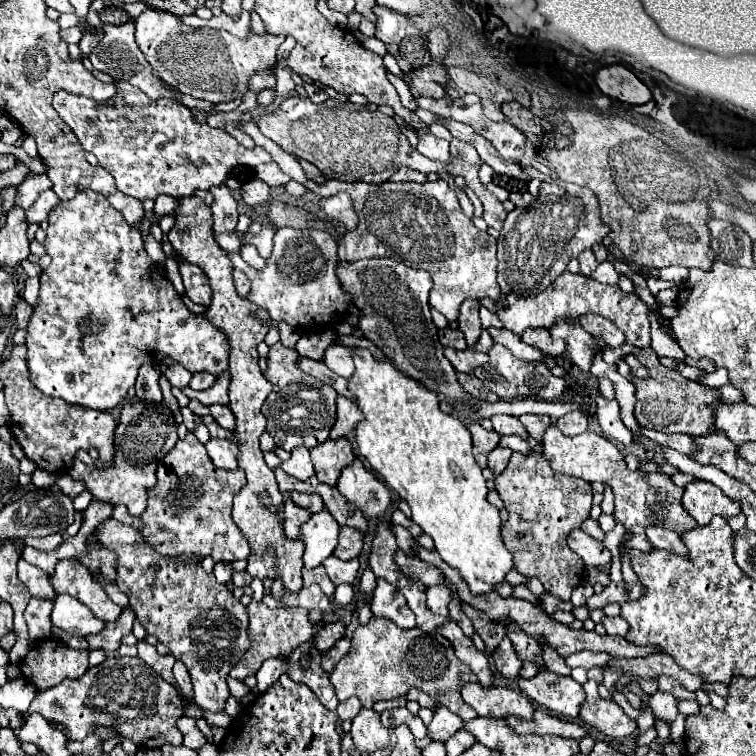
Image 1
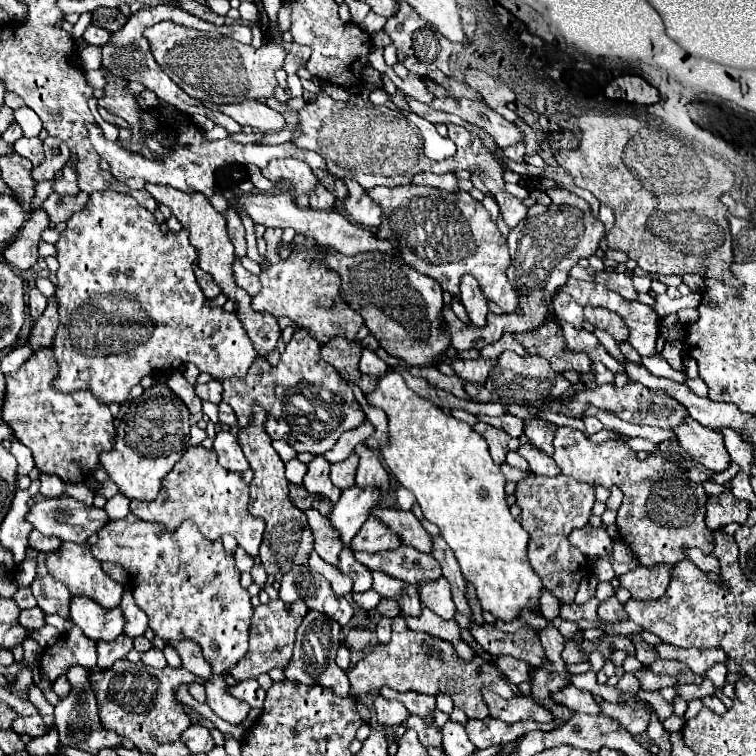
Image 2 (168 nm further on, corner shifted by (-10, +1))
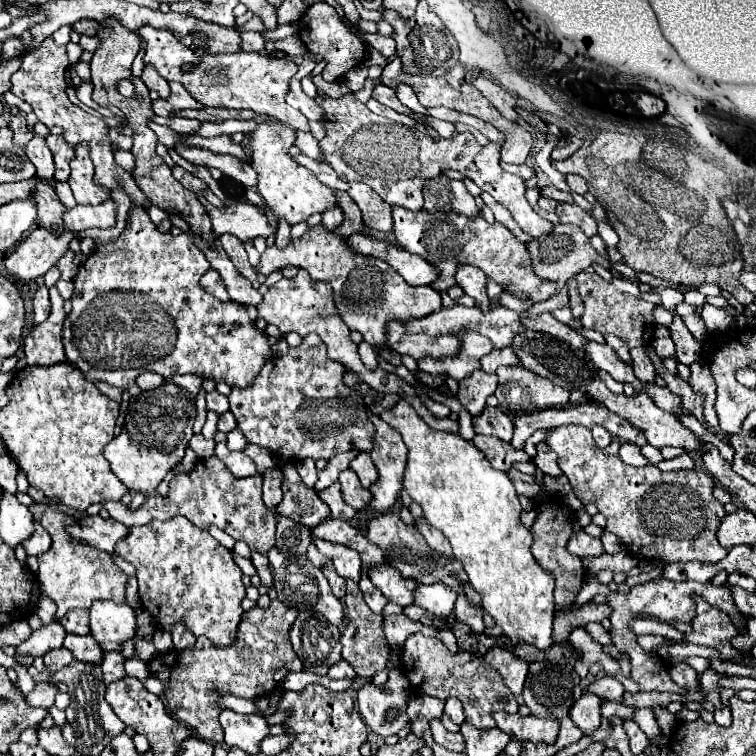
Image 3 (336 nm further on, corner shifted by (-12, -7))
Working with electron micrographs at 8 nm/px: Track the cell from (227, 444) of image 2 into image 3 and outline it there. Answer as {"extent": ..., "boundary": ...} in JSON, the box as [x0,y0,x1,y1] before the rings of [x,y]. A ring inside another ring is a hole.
{"extent":[216,441,256,477],"boundary":[[[218,441],[216,443],[216,457],[220,461],[226,463],[226,467],[236,475],[236,477],[250,477],[250,475],[256,475],[256,465],[254,461],[244,455],[244,453],[238,453],[238,451],[230,451],[226,441]]]}

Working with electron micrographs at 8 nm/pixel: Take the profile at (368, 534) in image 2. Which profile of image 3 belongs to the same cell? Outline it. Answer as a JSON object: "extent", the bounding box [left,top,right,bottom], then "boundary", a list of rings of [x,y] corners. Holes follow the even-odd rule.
{"extent":[366,511,470,591],"boundary":[[[392,511],[370,519],[366,537],[384,551],[384,559],[392,567],[396,567],[400,571],[400,575],[404,575],[404,577],[412,577],[414,581],[424,583],[424,585],[432,585],[432,583],[444,581],[454,591],[464,591],[466,587],[470,587],[468,585],[468,577],[464,573],[464,567],[456,559],[448,559],[448,557],[440,555],[438,551],[434,551],[432,547],[428,547],[424,543],[424,537],[420,535],[420,531],[416,531],[412,525],[402,523],[400,517],[396,513],[392,513]]]}

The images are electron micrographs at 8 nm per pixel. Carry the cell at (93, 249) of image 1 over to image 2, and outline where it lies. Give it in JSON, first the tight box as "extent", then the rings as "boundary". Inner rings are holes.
{"extent":[52,191,256,405],"boundary":[[[96,191],[90,195],[90,201],[86,203],[86,207],[78,213],[74,213],[68,223],[66,223],[66,229],[60,233],[60,239],[56,243],[56,259],[60,263],[56,275],[58,275],[58,283],[56,283],[56,299],[58,299],[58,313],[60,313],[60,319],[62,319],[62,325],[58,327],[56,335],[54,335],[54,343],[52,343],[52,353],[58,361],[58,375],[52,379],[52,387],[60,393],[74,393],[74,391],[90,391],[96,399],[104,401],[104,403],[118,403],[122,405],[128,395],[130,395],[130,389],[134,385],[138,385],[146,375],[150,375],[152,371],[160,371],[160,369],[178,369],[182,367],[184,363],[194,363],[200,371],[204,373],[210,373],[214,379],[226,379],[226,377],[242,377],[246,375],[248,367],[252,365],[252,361],[256,359],[256,351],[242,327],[242,323],[238,321],[236,313],[228,313],[224,311],[222,307],[208,307],[206,305],[206,297],[202,293],[202,289],[198,287],[196,283],[196,277],[194,277],[194,267],[192,267],[192,261],[196,261],[198,253],[196,249],[190,245],[188,241],[188,231],[182,229],[178,233],[172,233],[168,231],[162,233],[156,219],[144,209],[140,207],[130,195],[122,195],[122,193],[116,193],[116,191]]]}

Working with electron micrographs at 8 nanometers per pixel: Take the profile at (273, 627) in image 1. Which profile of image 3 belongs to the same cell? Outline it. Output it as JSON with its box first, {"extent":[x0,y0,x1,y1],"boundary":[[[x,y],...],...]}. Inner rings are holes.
{"extent":[148,599,302,743],"boundary":[[[276,599],[268,609],[252,607],[250,611],[244,611],[238,623],[236,639],[226,647],[214,645],[206,637],[198,637],[190,649],[170,649],[168,653],[158,653],[148,663],[148,671],[150,677],[160,679],[166,685],[164,699],[170,707],[170,713],[176,719],[182,719],[180,723],[192,727],[202,739],[210,743],[222,743],[224,731],[218,723],[222,707],[218,701],[224,695],[236,695],[244,699],[268,697],[280,687],[282,679],[290,671],[302,671],[302,661],[296,657],[288,637],[296,615],[298,611],[294,607],[286,607]]]}

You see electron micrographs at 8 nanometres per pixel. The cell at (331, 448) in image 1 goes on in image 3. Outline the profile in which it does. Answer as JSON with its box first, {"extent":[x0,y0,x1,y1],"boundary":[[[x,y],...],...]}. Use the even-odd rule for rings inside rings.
{"extent":[340,469,372,511],"boundary":[[[346,469],[346,471],[340,473],[340,483],[342,483],[344,501],[350,507],[360,511],[372,501],[372,493],[360,485],[360,481],[358,481],[358,477],[356,477],[356,473],[352,469]]]}

